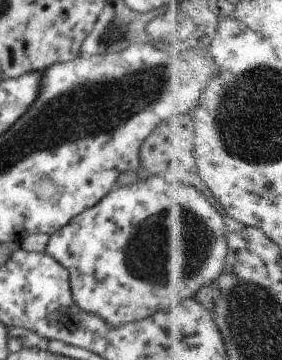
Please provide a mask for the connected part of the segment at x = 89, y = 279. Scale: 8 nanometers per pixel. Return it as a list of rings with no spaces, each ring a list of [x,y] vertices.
[[[142,173],[135,183],[115,187],[103,199],[54,231],[44,251],[70,273],[70,290],[74,302],[85,313],[99,316],[109,327],[121,327],[152,317],[161,310],[170,310],[173,303],[181,304],[191,298],[197,299],[204,285],[219,282],[229,253],[229,231],[223,221],[217,221],[217,233],[211,229],[207,219],[199,217],[197,221],[197,209],[199,215],[217,213],[217,219],[223,219],[207,195],[197,187],[167,183],[157,175],[153,177]]]

